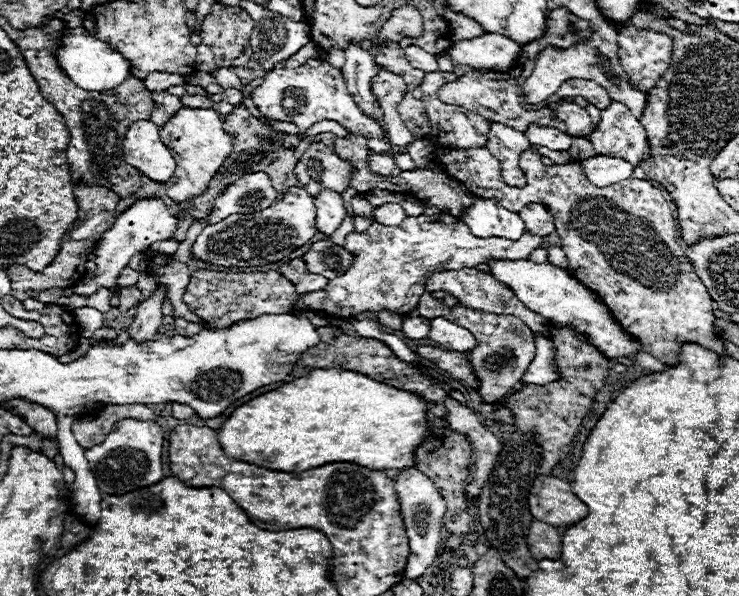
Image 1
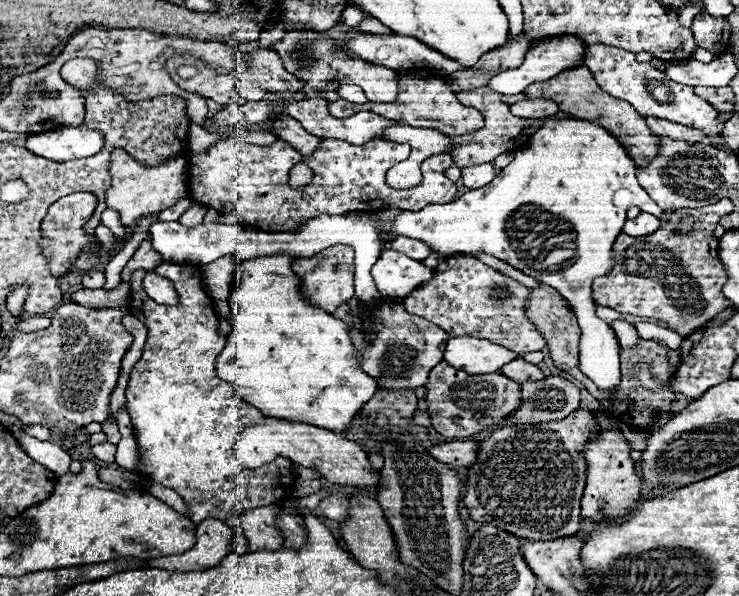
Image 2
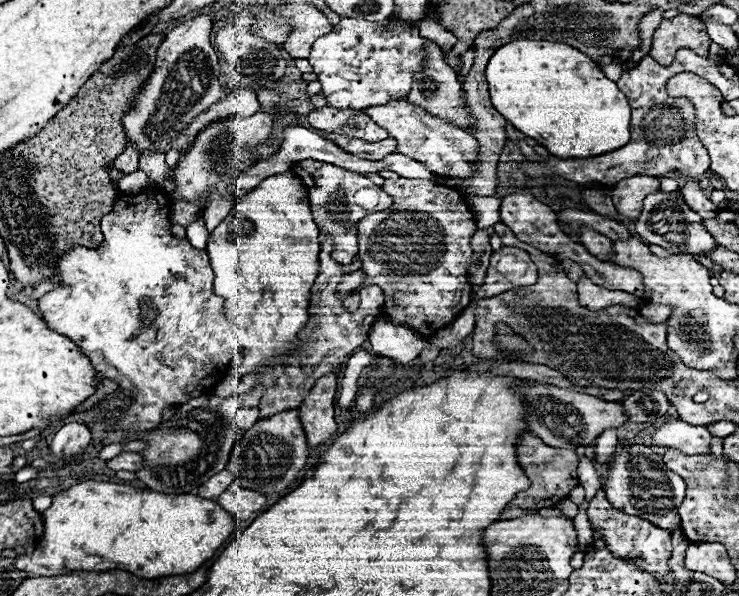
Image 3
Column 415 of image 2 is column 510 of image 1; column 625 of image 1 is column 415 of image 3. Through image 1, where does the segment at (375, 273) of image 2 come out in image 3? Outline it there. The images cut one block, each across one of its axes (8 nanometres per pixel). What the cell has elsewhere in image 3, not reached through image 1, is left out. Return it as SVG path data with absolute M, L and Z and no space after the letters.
M378 316L370 330L372 352L394 362L412 362L428 346L428 340L416 330L400 324L392 324L386 316Z

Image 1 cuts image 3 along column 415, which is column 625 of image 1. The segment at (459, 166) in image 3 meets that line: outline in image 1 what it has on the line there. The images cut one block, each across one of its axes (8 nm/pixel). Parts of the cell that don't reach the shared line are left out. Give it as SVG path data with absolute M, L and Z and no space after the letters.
M616 100L600 116L598 130L588 136L596 154L618 154L618 158L626 158L638 166L644 154L648 154L646 130L640 120L632 116L628 106Z

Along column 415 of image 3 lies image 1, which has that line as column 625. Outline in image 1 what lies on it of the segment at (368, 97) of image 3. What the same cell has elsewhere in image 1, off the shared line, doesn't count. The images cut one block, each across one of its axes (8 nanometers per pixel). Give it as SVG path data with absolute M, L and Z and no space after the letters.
M622 24L618 30L618 60L628 74L628 82L632 88L650 94L650 90L658 84L666 68L670 66L670 54L672 54L672 38L668 34L656 32L656 30L638 30L632 24Z

